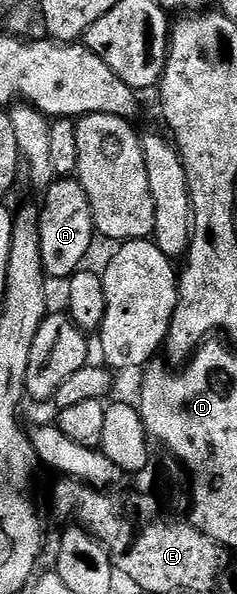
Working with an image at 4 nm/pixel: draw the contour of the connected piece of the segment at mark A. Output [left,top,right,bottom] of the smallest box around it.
[40,177,95,280]

